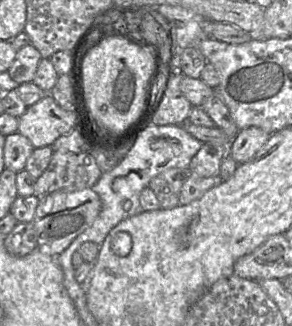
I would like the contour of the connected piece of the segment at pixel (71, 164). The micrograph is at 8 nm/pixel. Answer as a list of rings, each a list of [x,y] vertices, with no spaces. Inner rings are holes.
[[[53,151],[49,165],[35,182],[35,195],[42,197],[53,191],[91,188],[101,176],[89,152]]]

